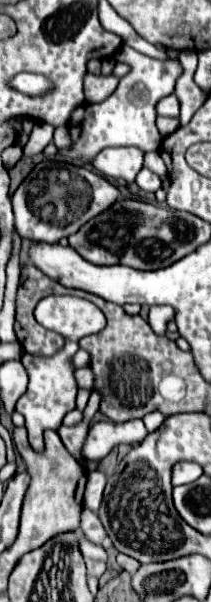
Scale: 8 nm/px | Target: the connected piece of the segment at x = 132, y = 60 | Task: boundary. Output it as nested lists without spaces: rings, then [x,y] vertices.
[[[123,44],[114,55],[116,61],[131,66],[129,74],[119,80],[117,90],[99,104],[79,104],[75,112],[71,112],[69,120],[69,136],[71,146],[67,150],[59,150],[59,154],[77,158],[85,164],[97,156],[99,150],[107,146],[137,146],[143,152],[159,150],[161,146],[161,134],[155,126],[155,104],[163,98],[173,94],[177,78],[183,74],[179,60],[155,60],[149,58],[137,50],[131,50],[130,46]]]

